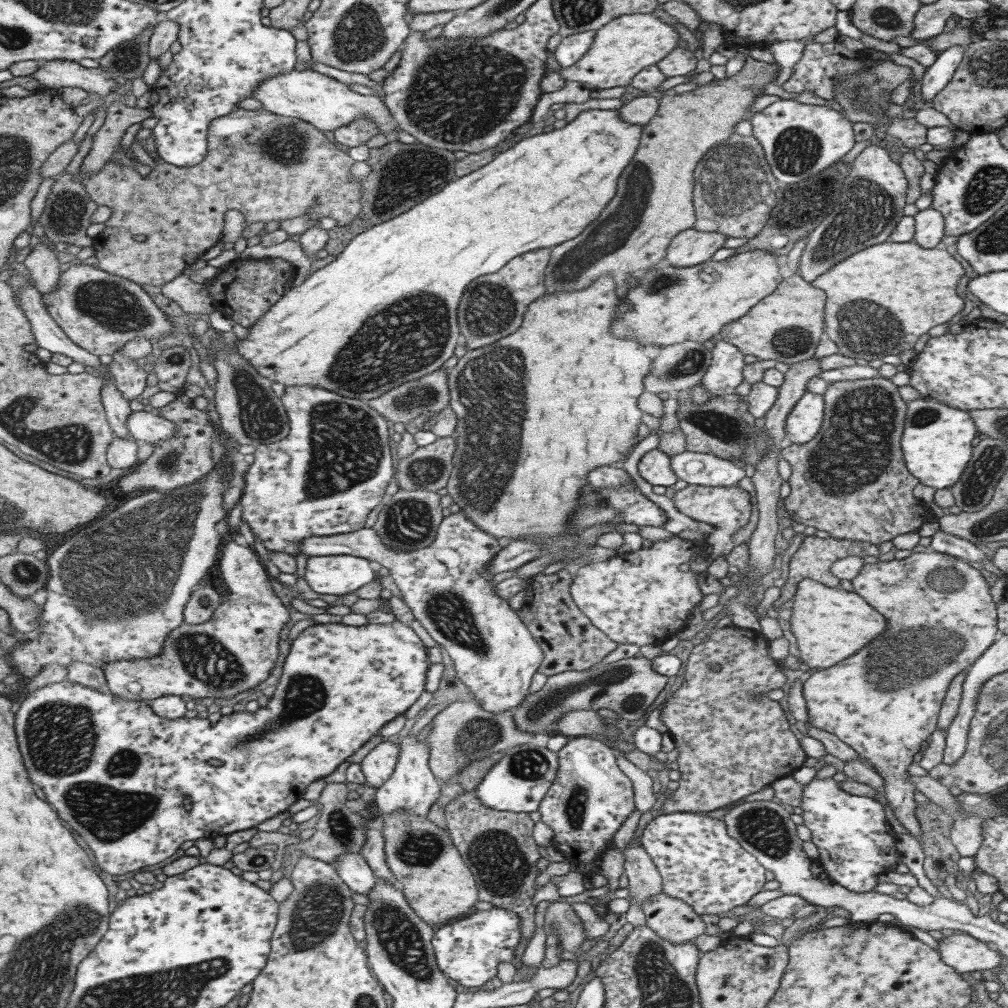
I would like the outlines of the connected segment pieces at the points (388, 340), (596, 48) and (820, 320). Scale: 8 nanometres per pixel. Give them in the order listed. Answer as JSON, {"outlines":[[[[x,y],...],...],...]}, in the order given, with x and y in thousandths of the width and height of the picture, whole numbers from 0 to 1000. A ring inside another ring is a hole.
{"outlines":[[[[579,109],[560,127],[556,127],[556,129],[546,127],[542,131],[544,133],[534,133],[534,135],[516,139],[506,149],[494,153],[486,163],[446,181],[435,192],[426,194],[421,200],[407,206],[405,210],[389,216],[389,220],[379,220],[379,222],[363,228],[361,232],[353,233],[353,236],[346,238],[345,244],[342,244],[341,248],[334,253],[334,257],[310,271],[298,284],[286,286],[282,290],[282,294],[252,323],[246,325],[245,335],[235,335],[233,343],[237,346],[237,351],[248,358],[256,366],[256,370],[264,373],[270,380],[278,380],[282,383],[315,382],[315,384],[337,390],[341,394],[354,395],[359,398],[375,395],[397,381],[407,379],[407,377],[415,377],[415,375],[429,371],[431,367],[438,365],[438,361],[450,352],[452,343],[455,343],[456,325],[452,313],[452,304],[456,300],[456,294],[460,292],[460,284],[464,284],[470,276],[474,276],[478,272],[494,270],[508,256],[512,256],[520,250],[554,244],[565,236],[571,236],[585,220],[589,220],[595,214],[595,210],[605,202],[607,194],[611,192],[611,177],[619,171],[619,167],[631,154],[636,139],[637,125],[618,121],[613,109]],[[377,329],[385,331],[379,339],[377,339]]],[[[648,13],[618,14],[613,18],[609,17],[597,28],[593,28],[585,50],[571,63],[558,68],[557,74],[560,78],[575,80],[580,87],[585,89],[609,87],[614,91],[618,86],[625,85],[626,79],[635,69],[653,63],[661,54],[665,54],[673,46],[673,42],[675,42],[675,34],[669,28],[667,20],[653,18]]],[[[793,272],[776,276],[770,288],[756,296],[732,317],[717,323],[711,336],[728,341],[738,352],[778,361],[796,359],[809,353],[812,339],[817,335],[817,288],[812,288]]]]}

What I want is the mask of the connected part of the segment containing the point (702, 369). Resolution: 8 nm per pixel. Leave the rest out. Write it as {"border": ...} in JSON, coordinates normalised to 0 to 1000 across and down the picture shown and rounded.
{"border":[[[679,338],[656,345],[656,350],[647,357],[645,367],[639,373],[639,387],[653,391],[654,389],[678,388],[686,386],[694,380],[698,370],[702,368],[706,359],[706,347],[700,345],[698,340],[690,338]]]}

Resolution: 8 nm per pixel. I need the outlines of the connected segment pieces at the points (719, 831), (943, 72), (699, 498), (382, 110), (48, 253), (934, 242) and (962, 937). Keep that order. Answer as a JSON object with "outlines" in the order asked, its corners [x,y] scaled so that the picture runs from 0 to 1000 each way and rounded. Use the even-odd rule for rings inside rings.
{"outlines":[[[[667,807],[654,809],[644,815],[638,824],[636,835],[641,846],[647,850],[657,870],[657,884],[685,898],[688,905],[716,908],[730,899],[736,899],[760,877],[760,862],[752,852],[734,836],[722,828],[718,813],[691,807]]],[[[954,45],[942,46],[933,52],[928,62],[919,68],[915,78],[915,96],[919,105],[925,105],[926,98],[940,84],[955,56]]],[[[684,480],[677,486],[669,488],[667,496],[673,508],[681,510],[683,514],[687,514],[690,518],[700,518],[700,520],[707,521],[708,527],[698,536],[707,544],[704,551],[706,555],[719,554],[724,551],[726,544],[730,542],[726,532],[742,520],[746,508],[745,492],[743,488],[733,482],[706,483]]],[[[310,68],[284,70],[271,77],[260,78],[251,89],[251,97],[260,102],[261,108],[284,117],[298,117],[308,121],[317,130],[331,129],[339,124],[352,121],[353,117],[372,119],[377,132],[387,140],[394,139],[397,125],[391,120],[383,103],[372,94],[360,95],[347,89],[346,85]]],[[[38,241],[25,257],[26,266],[29,268],[31,282],[40,289],[40,292],[48,291],[56,287],[56,281],[60,276],[60,259],[56,251],[46,242]]],[[[928,207],[915,208],[908,217],[907,236],[915,246],[924,247],[934,243],[938,232],[938,220],[935,212]]],[[[960,926],[937,930],[931,934],[931,943],[937,955],[944,958],[949,965],[984,962],[997,953],[988,939]]]]}

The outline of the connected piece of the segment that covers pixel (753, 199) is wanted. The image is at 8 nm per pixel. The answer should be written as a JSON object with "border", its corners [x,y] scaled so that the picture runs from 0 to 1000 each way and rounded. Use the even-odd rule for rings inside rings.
{"border":[[[726,133],[700,153],[689,169],[688,204],[691,218],[688,226],[694,230],[711,230],[722,236],[748,236],[764,217],[765,209],[770,204],[773,183],[758,155],[754,141],[747,134]]]}

